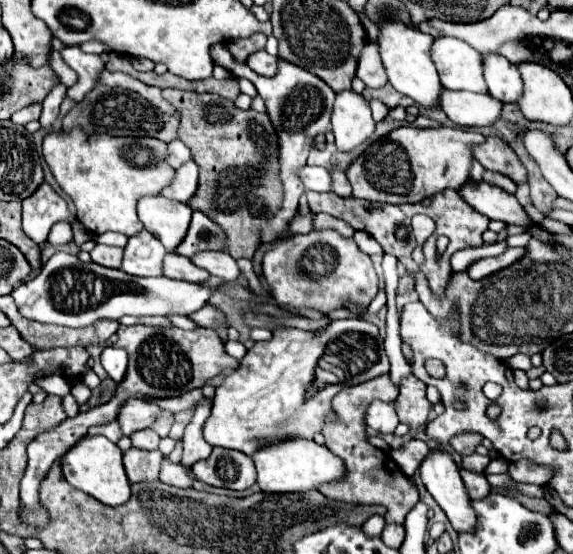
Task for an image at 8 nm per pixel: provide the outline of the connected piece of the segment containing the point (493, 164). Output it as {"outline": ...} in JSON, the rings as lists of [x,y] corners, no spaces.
{"outline":[[[487,137],[487,141],[483,145],[473,147],[473,153],[475,153],[475,159],[485,169],[497,171],[497,173],[509,177],[511,181],[515,181],[517,185],[527,183],[527,169],[523,169],[521,161],[513,153],[513,149],[507,147],[507,143],[501,141],[499,137]]]}

